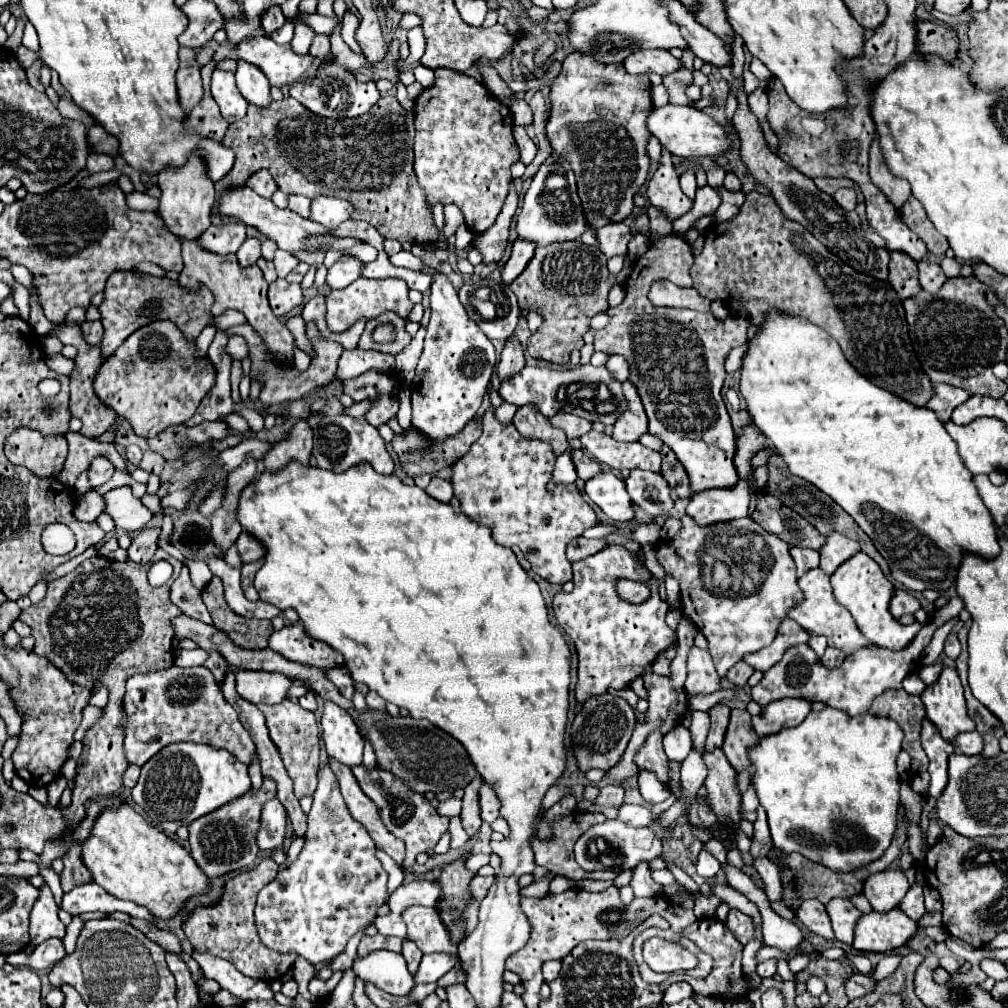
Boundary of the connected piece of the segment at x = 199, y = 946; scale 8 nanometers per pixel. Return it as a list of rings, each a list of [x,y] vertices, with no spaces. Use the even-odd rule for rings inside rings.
[[[265,856],[255,868],[229,878],[223,886],[223,894],[219,898],[217,904],[213,906],[201,906],[195,908],[183,922],[183,932],[187,934],[193,950],[203,952],[203,954],[213,954],[217,958],[223,958],[227,962],[233,962],[233,966],[237,966],[237,970],[249,978],[257,978],[257,980],[279,980],[283,978],[293,962],[297,960],[297,954],[279,954],[273,952],[265,946],[261,946],[261,940],[257,936],[257,928],[255,928],[255,920],[253,920],[253,908],[255,908],[255,898],[257,892],[269,884],[279,872],[277,862],[273,862],[273,858]]]

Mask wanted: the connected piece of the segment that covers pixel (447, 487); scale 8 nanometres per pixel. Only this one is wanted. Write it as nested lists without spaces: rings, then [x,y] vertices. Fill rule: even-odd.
[[[433,476],[431,484],[427,486],[427,490],[425,490],[425,492],[427,492],[429,496],[433,496],[435,500],[439,500],[439,502],[449,502],[449,500],[453,498],[451,482],[447,482],[447,480],[439,478],[439,476]]]

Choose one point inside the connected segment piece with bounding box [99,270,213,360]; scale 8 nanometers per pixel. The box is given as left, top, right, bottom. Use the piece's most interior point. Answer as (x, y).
(132, 299)

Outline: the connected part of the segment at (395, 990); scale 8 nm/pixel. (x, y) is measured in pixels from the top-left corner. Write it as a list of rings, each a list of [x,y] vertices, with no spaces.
[[[373,950],[367,956],[357,958],[353,972],[361,980],[395,996],[405,996],[415,986],[413,976],[405,966],[405,958],[389,950]]]

